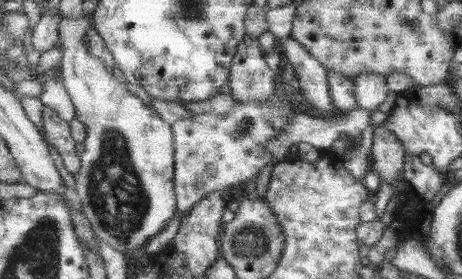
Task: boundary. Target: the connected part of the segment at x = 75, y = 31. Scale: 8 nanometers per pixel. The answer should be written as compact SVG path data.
M84 16L60 19L59 47L62 60L61 77L75 104L77 118L87 127L87 140L81 156L81 170L75 175L75 190L82 203L82 211L103 241L121 253L143 249L151 237L161 233L165 225L179 216L176 195L176 151L171 124L165 123L159 113L145 105L137 95L125 88L123 78L117 78L110 68L89 53L85 33L91 23Z

